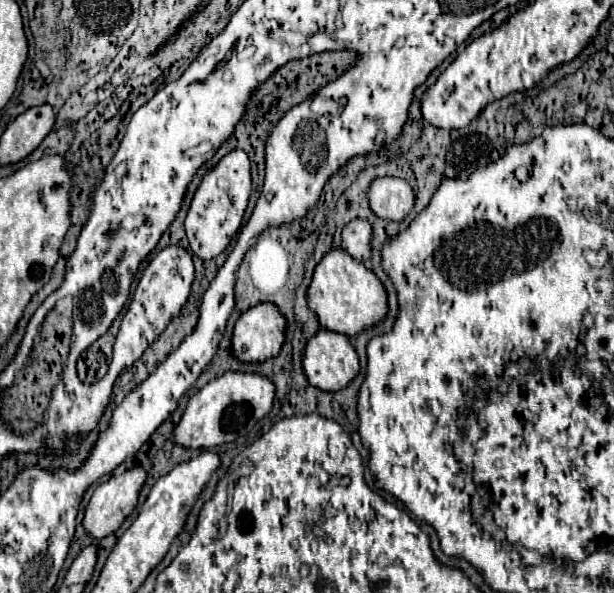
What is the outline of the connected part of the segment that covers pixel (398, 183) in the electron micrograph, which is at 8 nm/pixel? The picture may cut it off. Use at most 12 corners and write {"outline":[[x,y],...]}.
{"outline":[[377,178],[369,206],[379,218],[401,222],[413,188],[403,178]]}

